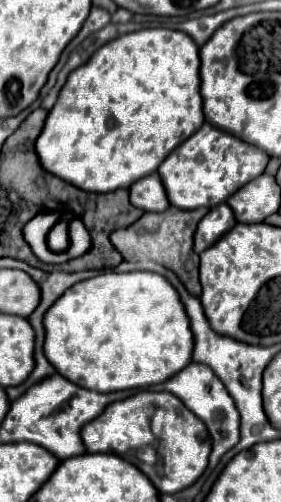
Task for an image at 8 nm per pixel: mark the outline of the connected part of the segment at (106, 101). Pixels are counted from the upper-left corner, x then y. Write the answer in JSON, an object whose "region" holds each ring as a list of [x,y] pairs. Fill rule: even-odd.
{"region":[[[141,29],[135,33],[127,33],[121,35],[109,43],[105,43],[97,53],[93,53],[93,57],[79,69],[75,69],[65,87],[59,93],[59,99],[55,103],[55,107],[49,111],[49,117],[45,121],[45,127],[37,139],[37,155],[41,165],[57,175],[59,179],[73,183],[75,187],[83,189],[83,191],[91,191],[91,193],[109,193],[121,187],[131,187],[135,181],[139,181],[141,177],[147,177],[149,173],[155,173],[157,167],[161,165],[161,161],[177,147],[181,145],[187,137],[193,135],[193,131],[197,131],[201,125],[205,123],[203,117],[203,101],[199,95],[199,47],[195,45],[195,41],[181,31],[173,31],[173,29]]]}

